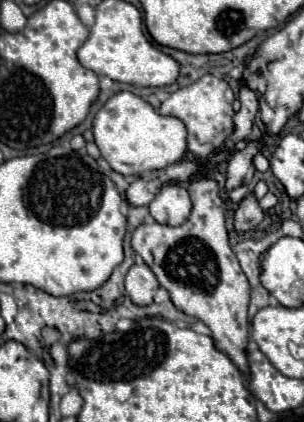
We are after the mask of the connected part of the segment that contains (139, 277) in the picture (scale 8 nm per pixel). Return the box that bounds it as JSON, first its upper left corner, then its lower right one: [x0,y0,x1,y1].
[125,264,159,306]

